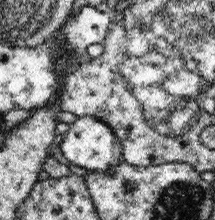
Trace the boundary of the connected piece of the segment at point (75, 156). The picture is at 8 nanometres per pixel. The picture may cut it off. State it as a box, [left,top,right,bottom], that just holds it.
[60,117,124,172]

